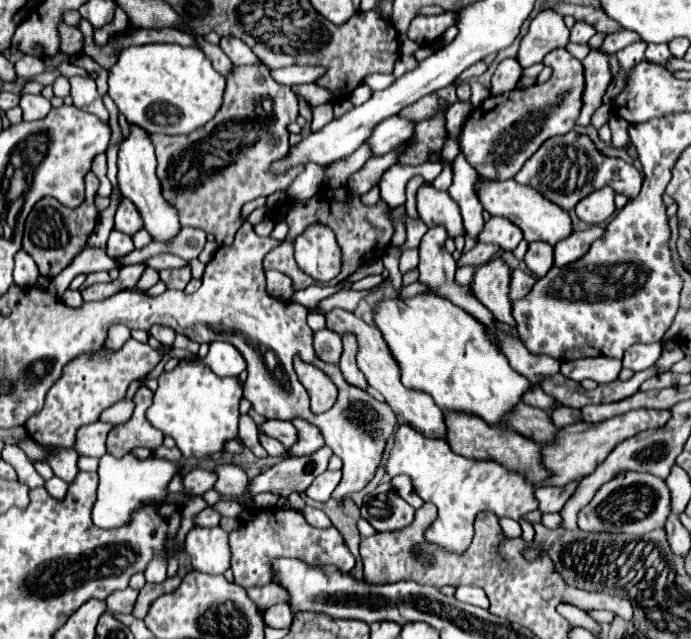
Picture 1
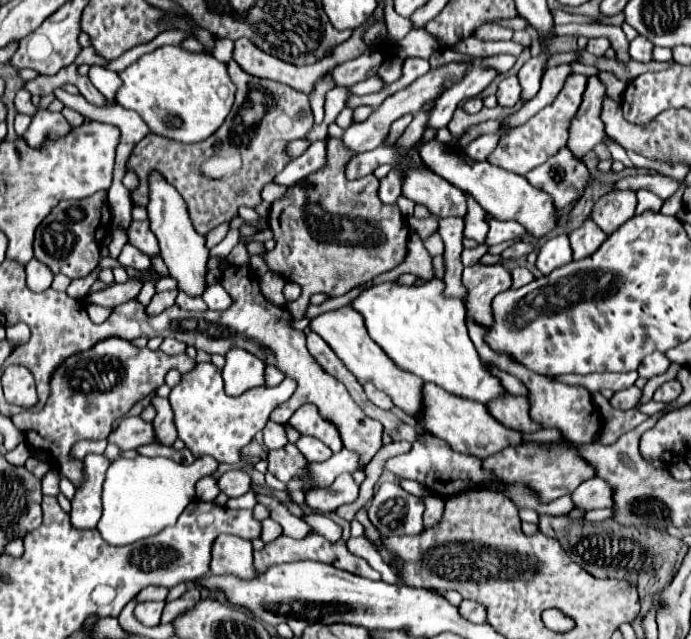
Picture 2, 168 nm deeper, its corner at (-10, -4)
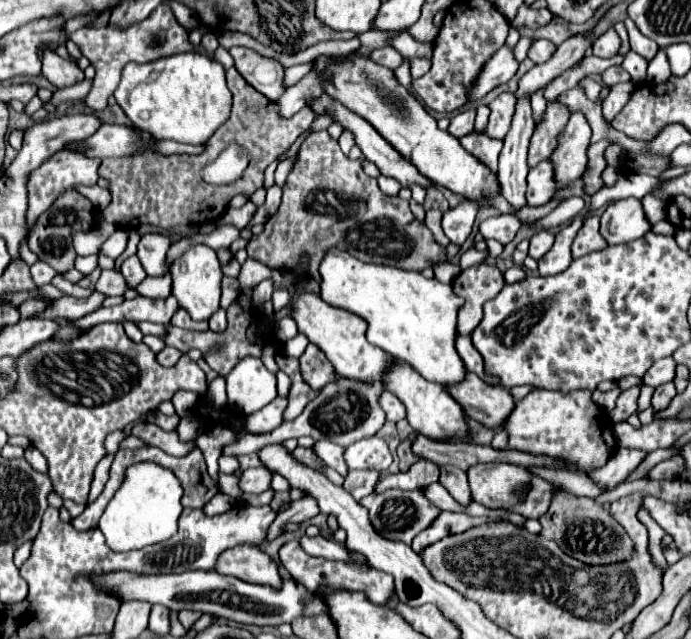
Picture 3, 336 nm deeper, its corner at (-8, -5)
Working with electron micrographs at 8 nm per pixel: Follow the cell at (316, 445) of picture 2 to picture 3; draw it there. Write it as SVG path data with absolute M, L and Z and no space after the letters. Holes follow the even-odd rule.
M318 441L314 445L314 451L328 467L336 469L342 477L348 475L348 465L344 461L344 447L340 447L336 443L330 443L330 441Z

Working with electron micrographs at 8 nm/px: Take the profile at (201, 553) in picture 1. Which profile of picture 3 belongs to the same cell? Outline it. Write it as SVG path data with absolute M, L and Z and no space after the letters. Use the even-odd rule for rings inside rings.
M236 545L232 549L226 549L216 561L216 571L238 577L246 583L270 585L274 589L280 589L282 585L282 577L274 559L260 547L252 545Z

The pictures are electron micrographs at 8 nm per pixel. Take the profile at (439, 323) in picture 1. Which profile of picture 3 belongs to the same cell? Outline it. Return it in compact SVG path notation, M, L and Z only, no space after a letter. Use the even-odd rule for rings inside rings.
M330 247L320 263L320 297L332 305L346 309L350 313L356 313L368 323L368 341L386 353L390 353L396 359L402 359L410 363L424 379L436 381L440 385L450 385L456 381L464 379L464 363L460 361L454 339L456 339L456 315L462 305L460 297L452 291L452 285L444 285L438 279L426 279L422 273L414 271L404 271L396 267L386 267L386 265L374 265L374 263L364 263L352 255L348 255L342 249Z

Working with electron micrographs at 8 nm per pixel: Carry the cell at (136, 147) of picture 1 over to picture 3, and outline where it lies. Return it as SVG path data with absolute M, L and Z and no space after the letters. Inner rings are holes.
M196 245L190 251L184 253L184 257L176 259L172 265L172 295L178 299L180 307L188 311L188 315L194 321L202 321L202 319L210 319L212 313L216 313L216 309L220 309L220 281L222 281L224 273L220 267L220 261L216 257L216 251L204 245Z

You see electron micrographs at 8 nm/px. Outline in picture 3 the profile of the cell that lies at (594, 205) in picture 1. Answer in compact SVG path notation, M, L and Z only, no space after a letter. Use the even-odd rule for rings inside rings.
M620 199L606 207L600 233L608 241L608 245L618 245L634 241L650 229L652 225L644 215L642 203L638 199Z

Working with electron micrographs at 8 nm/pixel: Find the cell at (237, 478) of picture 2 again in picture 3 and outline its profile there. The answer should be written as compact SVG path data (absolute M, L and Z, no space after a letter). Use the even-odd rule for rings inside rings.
M256 467L256 469L246 469L242 471L240 477L240 487L244 493L264 493L270 489L272 483L272 473L268 467Z

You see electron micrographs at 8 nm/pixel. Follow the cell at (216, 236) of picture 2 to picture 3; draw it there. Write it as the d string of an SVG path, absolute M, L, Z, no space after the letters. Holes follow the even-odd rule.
M248 201L248 203L246 203L244 207L240 207L240 209L232 209L232 207L230 207L230 209L224 213L224 217L220 219L220 223L232 223L232 225L236 225L238 229L244 229L244 227L250 225L254 213L256 213L256 205L254 205L252 201Z

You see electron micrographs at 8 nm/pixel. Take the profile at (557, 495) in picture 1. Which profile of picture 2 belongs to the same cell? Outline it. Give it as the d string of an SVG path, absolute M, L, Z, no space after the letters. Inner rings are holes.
M594 476L586 482L582 482L572 494L570 494L576 510L596 510L596 508L610 508L612 506L612 492L610 492L610 486Z

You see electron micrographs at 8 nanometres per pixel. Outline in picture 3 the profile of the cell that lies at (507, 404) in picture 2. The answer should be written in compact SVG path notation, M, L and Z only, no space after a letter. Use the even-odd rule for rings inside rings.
M466 371L464 381L448 385L446 391L456 403L460 403L468 417L484 421L484 425L492 425L496 431L500 431L500 421L504 421L504 417L508 417L508 413L514 409L510 391L488 385L484 379L470 371Z

